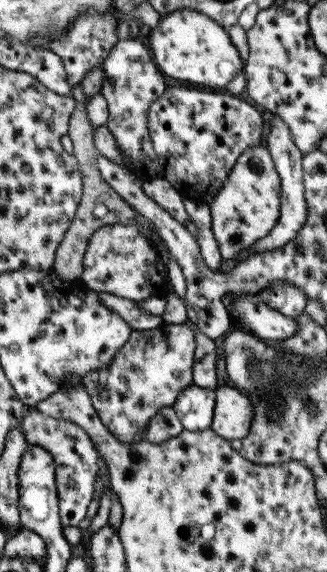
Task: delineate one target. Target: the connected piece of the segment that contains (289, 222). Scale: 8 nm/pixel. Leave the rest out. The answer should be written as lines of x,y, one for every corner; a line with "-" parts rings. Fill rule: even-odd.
273,115
269,127
269,134
265,139
267,143
267,151
272,159
275,171
280,177
280,211
279,217
275,225
269,230
269,233
254,241
247,249
241,251
240,256
249,257
254,253
263,253
264,251
273,251
279,249
287,242
291,241
296,235
299,228
304,225
305,215
305,200
304,189
302,186
302,156
303,153
295,147
286,123
283,123
277,116

